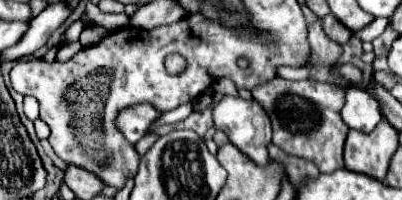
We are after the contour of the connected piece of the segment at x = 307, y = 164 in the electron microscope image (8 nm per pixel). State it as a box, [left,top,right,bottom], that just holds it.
[269,142,319,184]

